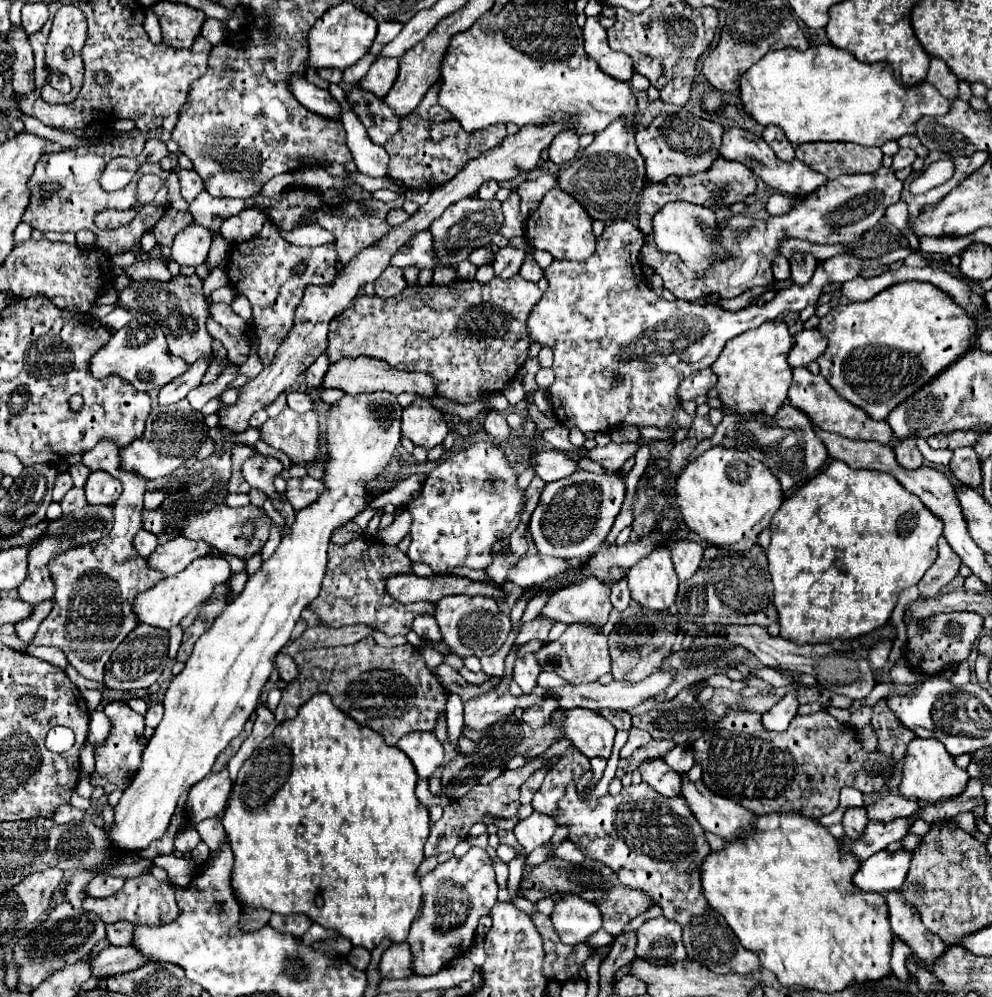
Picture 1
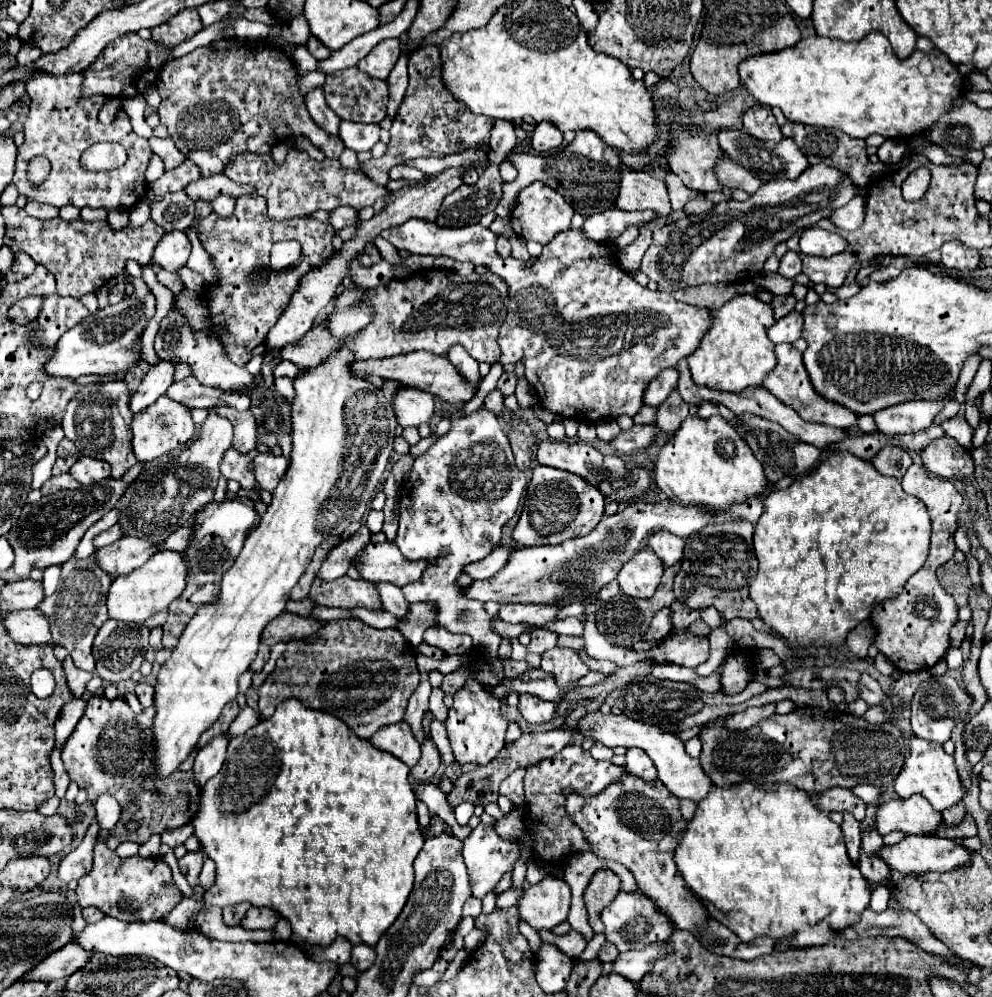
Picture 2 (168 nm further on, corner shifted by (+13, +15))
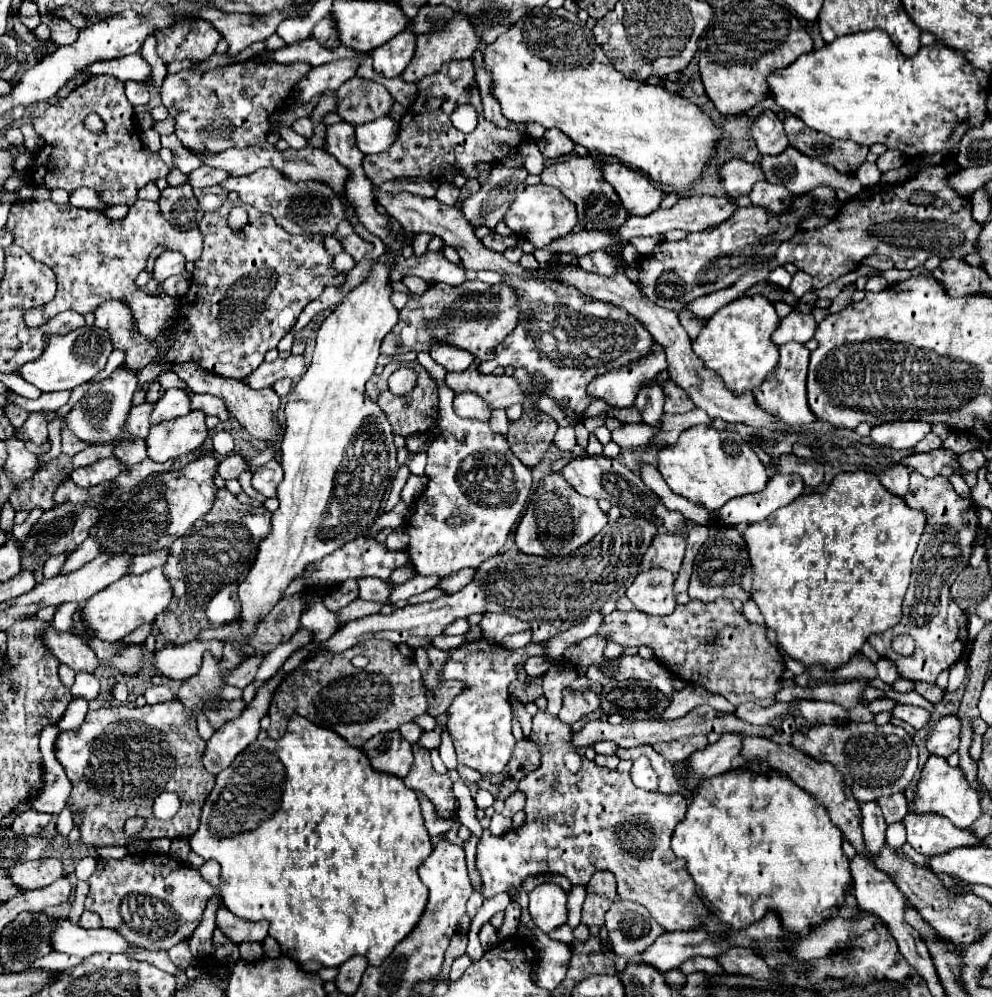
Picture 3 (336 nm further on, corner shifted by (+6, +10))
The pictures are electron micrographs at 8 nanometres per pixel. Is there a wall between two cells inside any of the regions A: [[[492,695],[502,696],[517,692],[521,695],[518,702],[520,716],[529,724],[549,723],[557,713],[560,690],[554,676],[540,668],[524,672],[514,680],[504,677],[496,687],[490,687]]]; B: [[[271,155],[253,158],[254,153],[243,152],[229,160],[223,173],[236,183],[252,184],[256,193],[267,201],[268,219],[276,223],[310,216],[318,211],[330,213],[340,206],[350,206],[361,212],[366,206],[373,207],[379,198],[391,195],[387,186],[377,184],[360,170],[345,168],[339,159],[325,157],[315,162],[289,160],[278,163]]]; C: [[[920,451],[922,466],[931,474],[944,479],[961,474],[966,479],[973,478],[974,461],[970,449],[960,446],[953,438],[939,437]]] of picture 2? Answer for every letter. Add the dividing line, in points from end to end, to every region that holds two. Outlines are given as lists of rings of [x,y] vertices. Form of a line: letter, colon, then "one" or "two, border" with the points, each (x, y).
A: two, border (521, 695), (526, 692), (537, 695), (545, 700), (557, 702)
B: one
C: one

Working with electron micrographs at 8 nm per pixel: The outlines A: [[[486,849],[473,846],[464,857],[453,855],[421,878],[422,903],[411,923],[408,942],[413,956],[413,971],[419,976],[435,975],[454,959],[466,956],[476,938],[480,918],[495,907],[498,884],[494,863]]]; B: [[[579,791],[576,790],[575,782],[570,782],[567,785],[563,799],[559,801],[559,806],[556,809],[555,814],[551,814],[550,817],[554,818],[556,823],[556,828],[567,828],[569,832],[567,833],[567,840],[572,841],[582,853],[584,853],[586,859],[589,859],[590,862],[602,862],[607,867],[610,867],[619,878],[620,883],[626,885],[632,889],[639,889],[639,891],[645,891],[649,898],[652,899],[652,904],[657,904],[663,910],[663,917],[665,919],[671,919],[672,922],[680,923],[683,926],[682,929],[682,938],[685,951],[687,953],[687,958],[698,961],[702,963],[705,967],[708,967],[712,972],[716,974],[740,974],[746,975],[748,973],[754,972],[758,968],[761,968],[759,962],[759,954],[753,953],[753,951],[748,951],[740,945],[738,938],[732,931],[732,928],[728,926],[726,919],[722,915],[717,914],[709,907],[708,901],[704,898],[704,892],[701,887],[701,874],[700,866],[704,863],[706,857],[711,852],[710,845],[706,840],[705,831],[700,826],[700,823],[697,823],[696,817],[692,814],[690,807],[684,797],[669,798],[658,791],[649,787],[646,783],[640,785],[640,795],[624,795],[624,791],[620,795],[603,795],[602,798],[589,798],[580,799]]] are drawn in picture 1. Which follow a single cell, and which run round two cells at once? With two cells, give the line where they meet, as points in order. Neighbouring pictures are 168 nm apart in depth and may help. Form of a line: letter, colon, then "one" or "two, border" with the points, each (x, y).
A: one
B: two, border (708, 905), (701, 914), (694, 915), (683, 926)

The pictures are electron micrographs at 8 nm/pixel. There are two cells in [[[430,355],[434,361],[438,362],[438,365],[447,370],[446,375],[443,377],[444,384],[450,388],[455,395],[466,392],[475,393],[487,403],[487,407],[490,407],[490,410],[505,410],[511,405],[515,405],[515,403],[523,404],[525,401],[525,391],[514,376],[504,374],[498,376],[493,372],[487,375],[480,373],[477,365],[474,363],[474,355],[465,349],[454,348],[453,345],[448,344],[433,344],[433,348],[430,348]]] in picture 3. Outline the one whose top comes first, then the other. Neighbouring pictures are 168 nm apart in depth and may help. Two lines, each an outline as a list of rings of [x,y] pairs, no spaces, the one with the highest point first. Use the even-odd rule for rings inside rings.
[[[433,344],[433,348],[430,348],[430,355],[447,372],[464,371],[475,360],[472,353],[448,344]]]
[[[474,362],[464,371],[446,372],[443,380],[455,395],[466,392],[479,395],[490,410],[505,410],[515,403],[523,404],[525,401],[525,391],[514,376],[480,373]]]

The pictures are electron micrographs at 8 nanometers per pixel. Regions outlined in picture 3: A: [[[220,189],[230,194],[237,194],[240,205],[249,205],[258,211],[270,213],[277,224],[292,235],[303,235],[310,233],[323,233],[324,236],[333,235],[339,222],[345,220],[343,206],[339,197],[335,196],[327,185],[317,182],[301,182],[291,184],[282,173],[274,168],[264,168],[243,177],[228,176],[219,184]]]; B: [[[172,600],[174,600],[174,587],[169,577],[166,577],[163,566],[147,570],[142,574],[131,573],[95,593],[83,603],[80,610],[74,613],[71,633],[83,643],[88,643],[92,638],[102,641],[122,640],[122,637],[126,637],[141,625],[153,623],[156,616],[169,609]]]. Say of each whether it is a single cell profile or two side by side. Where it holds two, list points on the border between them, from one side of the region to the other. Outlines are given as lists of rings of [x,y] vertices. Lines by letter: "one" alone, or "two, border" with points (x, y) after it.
A: one
B: two, border (80, 609), (81, 618), (94, 632), (95, 637)

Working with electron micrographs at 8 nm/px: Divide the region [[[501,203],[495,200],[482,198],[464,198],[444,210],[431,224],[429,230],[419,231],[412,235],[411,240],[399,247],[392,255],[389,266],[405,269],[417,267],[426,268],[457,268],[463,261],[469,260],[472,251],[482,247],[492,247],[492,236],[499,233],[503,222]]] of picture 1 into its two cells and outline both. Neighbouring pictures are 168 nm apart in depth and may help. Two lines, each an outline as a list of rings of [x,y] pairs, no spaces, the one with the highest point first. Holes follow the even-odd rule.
[[[464,198],[444,210],[431,224],[429,231],[433,235],[433,255],[436,268],[457,268],[463,261],[469,260],[472,251],[482,247],[492,247],[492,236],[499,233],[503,222],[501,203],[482,198]]]
[[[429,230],[419,231],[412,235],[411,240],[399,247],[396,254],[392,255],[389,266],[405,269],[406,267],[417,267],[419,270],[435,268],[437,261],[433,255],[433,235]]]

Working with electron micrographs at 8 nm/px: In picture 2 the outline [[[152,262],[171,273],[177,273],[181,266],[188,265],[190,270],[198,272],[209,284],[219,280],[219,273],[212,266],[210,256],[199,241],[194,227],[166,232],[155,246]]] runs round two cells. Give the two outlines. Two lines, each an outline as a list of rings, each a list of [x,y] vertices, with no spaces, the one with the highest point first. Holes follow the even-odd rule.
[[[194,227],[187,228],[184,233],[189,237],[189,242],[191,242],[188,267],[190,270],[202,275],[207,283],[215,284],[215,282],[219,280],[219,273],[217,273],[216,268],[212,266],[210,256],[207,255],[207,252],[199,241]]]
[[[184,231],[166,232],[157,243],[157,246],[155,246],[152,262],[163,268],[163,270],[177,273],[181,266],[188,265],[190,252],[191,242],[189,242],[189,237],[186,236]]]

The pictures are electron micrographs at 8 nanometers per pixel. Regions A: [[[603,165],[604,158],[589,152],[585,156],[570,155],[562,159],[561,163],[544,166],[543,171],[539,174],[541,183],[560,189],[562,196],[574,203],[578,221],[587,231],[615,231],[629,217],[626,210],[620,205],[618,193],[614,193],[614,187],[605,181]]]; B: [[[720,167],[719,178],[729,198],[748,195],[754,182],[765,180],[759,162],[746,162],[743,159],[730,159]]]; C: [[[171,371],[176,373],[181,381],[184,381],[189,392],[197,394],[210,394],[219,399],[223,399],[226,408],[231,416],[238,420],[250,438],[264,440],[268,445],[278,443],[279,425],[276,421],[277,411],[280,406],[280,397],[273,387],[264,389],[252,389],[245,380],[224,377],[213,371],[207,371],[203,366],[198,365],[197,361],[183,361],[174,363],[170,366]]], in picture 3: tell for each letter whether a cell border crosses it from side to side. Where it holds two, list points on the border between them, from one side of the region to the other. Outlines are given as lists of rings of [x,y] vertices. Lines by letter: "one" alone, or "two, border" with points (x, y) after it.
A: one
B: one
C: one

